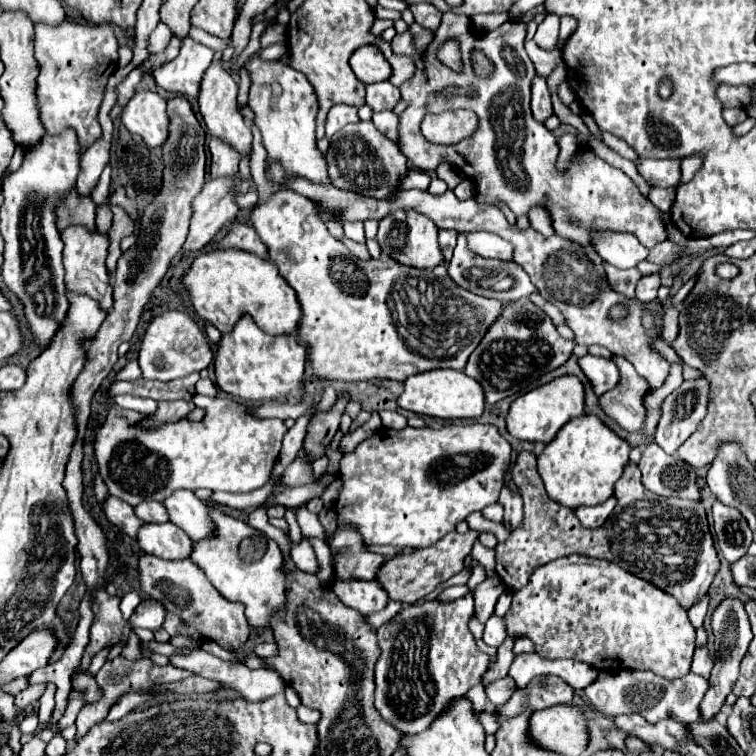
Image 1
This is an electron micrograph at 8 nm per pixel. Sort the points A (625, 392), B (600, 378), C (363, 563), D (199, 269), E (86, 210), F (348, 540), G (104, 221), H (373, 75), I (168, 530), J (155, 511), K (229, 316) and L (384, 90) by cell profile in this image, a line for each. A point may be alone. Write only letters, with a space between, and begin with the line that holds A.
A
B
C F
D K
E
G
H
I
J
L

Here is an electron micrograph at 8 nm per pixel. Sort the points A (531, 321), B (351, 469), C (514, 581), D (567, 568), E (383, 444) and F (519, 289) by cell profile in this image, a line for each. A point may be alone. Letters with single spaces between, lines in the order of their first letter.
A
B E
C
D
F

